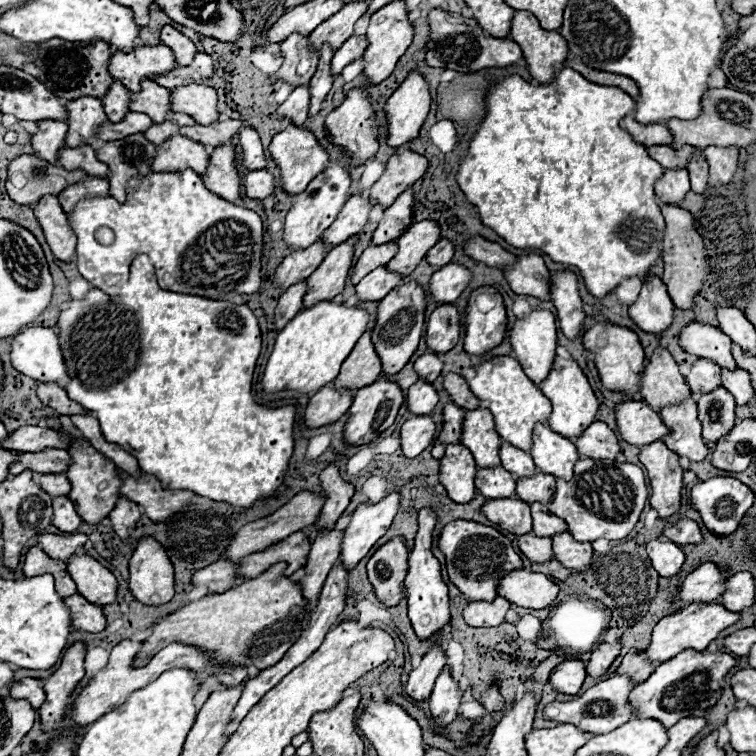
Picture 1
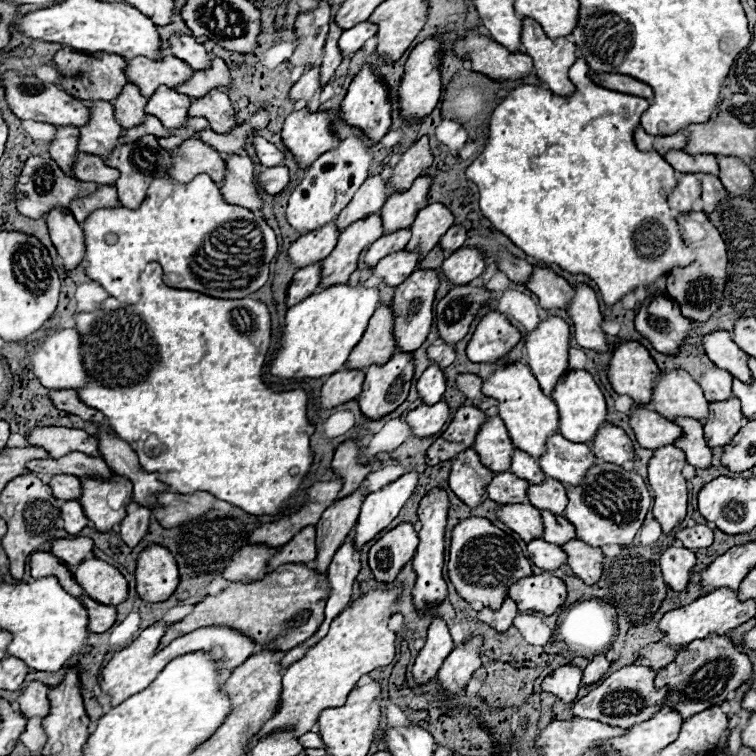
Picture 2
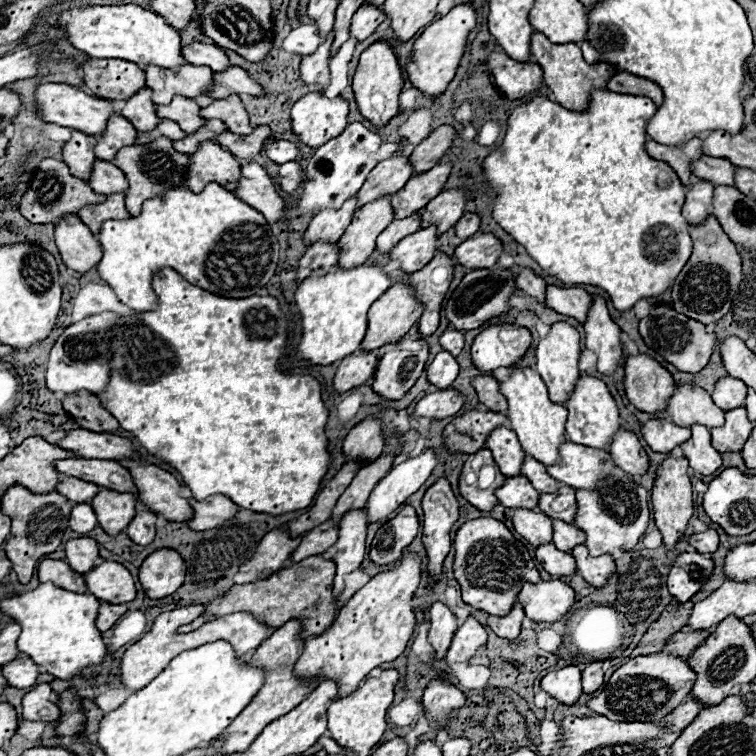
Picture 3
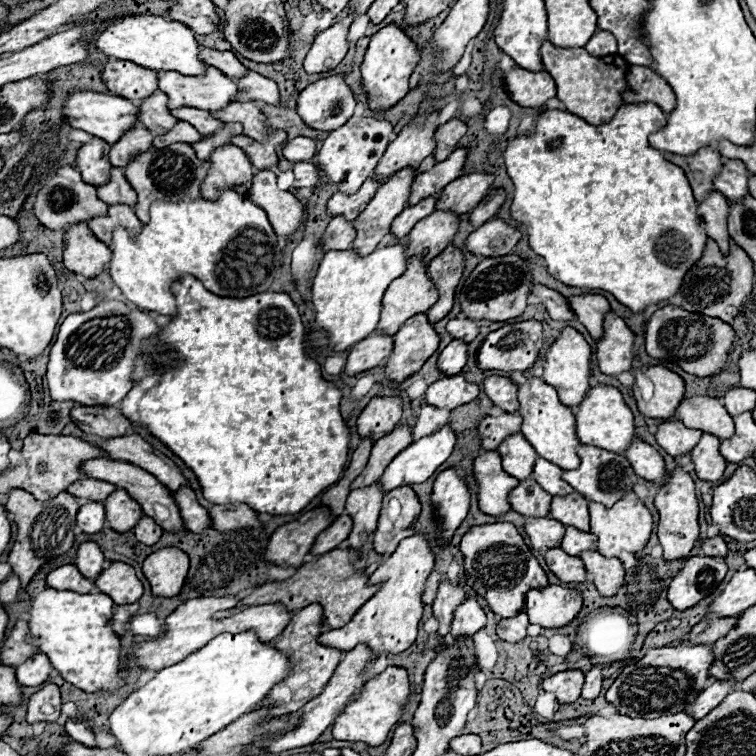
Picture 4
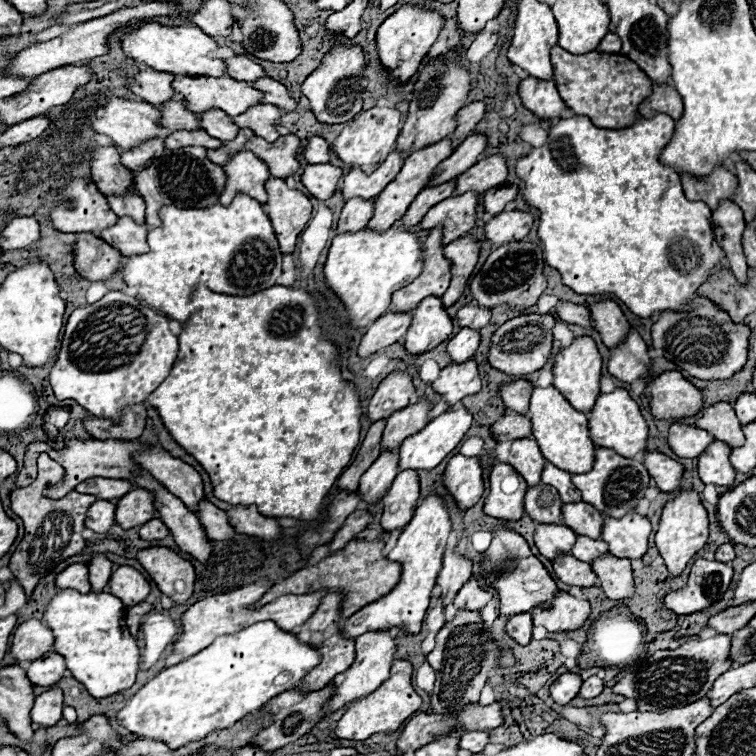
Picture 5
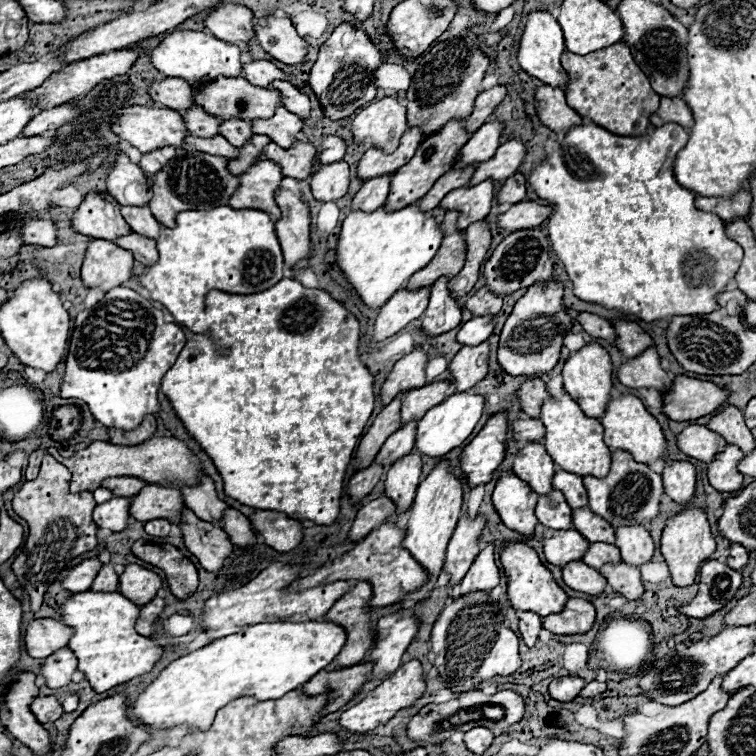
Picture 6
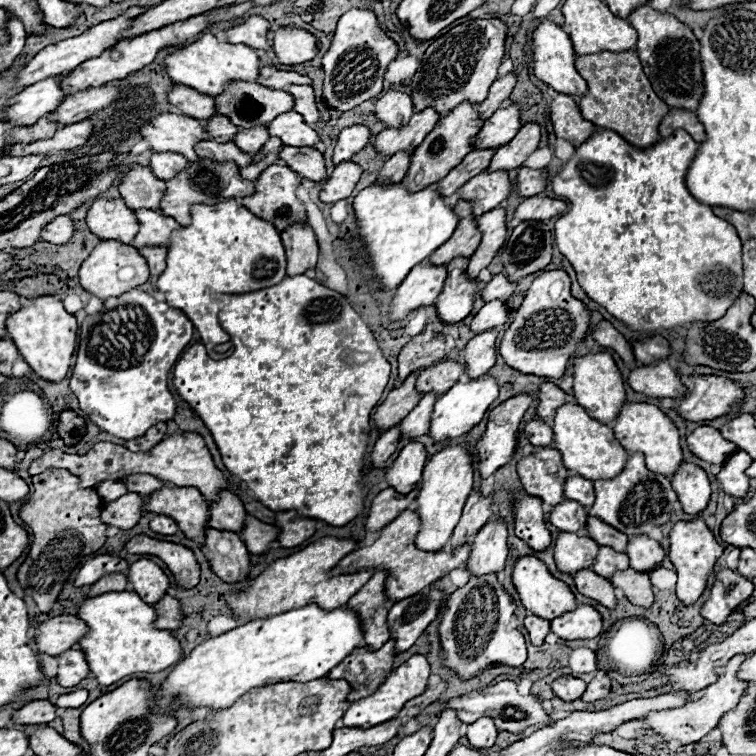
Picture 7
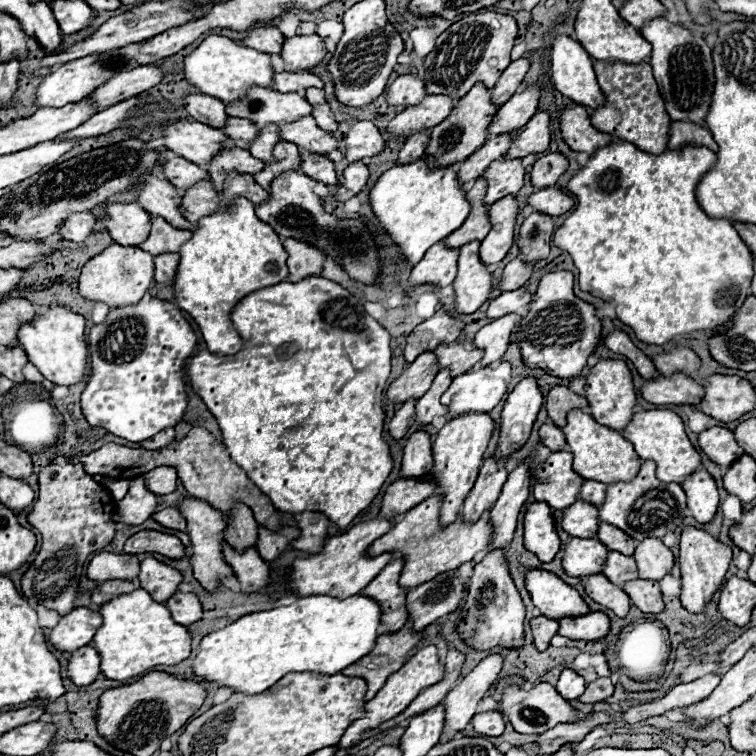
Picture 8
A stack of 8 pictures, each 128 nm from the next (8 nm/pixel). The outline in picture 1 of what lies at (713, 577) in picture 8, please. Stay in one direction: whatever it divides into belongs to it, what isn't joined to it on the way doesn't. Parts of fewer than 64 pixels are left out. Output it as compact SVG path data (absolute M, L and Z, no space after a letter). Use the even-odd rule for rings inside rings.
M652 442L640 448L640 462L648 470L650 478L650 506L668 520L680 510L682 504L682 466L678 456L666 448L664 442Z

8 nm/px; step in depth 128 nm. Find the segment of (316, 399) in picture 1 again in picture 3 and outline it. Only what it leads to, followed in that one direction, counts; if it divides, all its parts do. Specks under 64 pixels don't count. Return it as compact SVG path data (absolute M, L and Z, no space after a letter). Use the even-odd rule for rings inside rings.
M356 350L350 356L346 356L336 370L334 390L340 394L356 386L362 386L374 374L378 358L378 350Z

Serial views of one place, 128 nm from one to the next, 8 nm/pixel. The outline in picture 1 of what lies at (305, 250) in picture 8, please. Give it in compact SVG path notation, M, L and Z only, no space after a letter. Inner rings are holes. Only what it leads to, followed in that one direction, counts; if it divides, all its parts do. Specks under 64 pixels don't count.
M232 146L210 148L210 166L202 180L212 194L234 204L242 202L242 176Z

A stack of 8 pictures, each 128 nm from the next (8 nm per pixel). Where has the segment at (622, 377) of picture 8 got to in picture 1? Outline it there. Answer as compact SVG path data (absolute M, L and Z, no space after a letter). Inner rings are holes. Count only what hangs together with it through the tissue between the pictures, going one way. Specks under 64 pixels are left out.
M532 310L508 330L516 360L536 384L544 382L556 360L556 318L550 310Z

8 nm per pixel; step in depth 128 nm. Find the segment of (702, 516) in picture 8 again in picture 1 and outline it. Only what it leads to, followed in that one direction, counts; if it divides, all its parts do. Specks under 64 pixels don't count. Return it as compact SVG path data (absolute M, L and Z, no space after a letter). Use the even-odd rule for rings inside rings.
M592 422L586 432L574 440L578 454L586 458L616 458L622 448L612 428L606 422Z

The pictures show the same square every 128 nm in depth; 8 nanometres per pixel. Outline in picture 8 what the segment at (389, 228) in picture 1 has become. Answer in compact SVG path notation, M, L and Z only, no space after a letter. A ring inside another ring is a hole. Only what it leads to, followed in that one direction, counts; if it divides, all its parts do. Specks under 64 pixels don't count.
M526 86L522 94L514 94L496 112L492 124L488 126L488 138L522 128L536 114L538 102L540 102L540 88L538 86Z

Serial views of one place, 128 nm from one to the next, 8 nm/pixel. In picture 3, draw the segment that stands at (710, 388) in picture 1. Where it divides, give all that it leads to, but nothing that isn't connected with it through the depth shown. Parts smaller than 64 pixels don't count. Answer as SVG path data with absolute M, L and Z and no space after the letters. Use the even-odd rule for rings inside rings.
M732 376L718 380L716 390L712 394L716 406L720 406L722 410L732 410L732 408L744 406L746 396L748 396L748 386Z

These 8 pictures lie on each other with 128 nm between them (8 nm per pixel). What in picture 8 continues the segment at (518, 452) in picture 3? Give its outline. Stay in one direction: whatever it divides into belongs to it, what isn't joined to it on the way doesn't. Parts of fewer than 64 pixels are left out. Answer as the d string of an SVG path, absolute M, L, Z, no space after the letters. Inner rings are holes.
M554 452L544 464L534 468L532 494L538 502L564 510L578 500L584 478L572 470L572 462L574 456L570 452Z

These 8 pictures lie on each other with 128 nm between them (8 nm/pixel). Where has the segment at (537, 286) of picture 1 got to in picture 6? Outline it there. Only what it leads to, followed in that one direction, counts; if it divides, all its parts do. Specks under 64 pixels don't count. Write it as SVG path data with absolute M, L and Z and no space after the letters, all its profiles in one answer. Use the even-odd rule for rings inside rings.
M618 320L614 324L614 330L616 330L616 346L618 350L622 350L626 358L636 358L646 348L654 346L654 340L636 322Z

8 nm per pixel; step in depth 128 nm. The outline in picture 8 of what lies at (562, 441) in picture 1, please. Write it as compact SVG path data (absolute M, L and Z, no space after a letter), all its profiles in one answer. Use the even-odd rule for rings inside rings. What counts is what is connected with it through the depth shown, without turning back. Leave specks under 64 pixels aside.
M644 460L638 476L632 482L610 484L606 492L606 502L600 506L600 520L624 530L634 540L642 542L644 538L662 540L666 530L674 532L682 526L682 520L688 516L686 494L680 484L664 484L656 480L656 464Z

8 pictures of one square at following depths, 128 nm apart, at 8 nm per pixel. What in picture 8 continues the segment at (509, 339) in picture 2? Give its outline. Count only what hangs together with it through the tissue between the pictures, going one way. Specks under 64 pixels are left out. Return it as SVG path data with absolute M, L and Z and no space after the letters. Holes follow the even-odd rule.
M550 272L540 280L532 308L528 316L522 318L514 336L520 344L522 360L526 366L544 368L548 374L558 378L574 378L582 374L588 358L600 344L602 324L596 316L596 308L574 296L572 274Z

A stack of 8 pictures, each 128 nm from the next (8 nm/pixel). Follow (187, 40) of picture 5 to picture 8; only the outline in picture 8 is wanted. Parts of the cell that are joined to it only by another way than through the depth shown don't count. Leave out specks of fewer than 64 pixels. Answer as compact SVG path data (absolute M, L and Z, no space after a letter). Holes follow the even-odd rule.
M208 36L194 52L186 56L184 72L190 84L200 88L204 94L220 98L222 102L234 102L246 96L248 88L262 86L270 88L274 80L274 68L270 64L270 54L252 50L248 46L240 46L226 36Z

